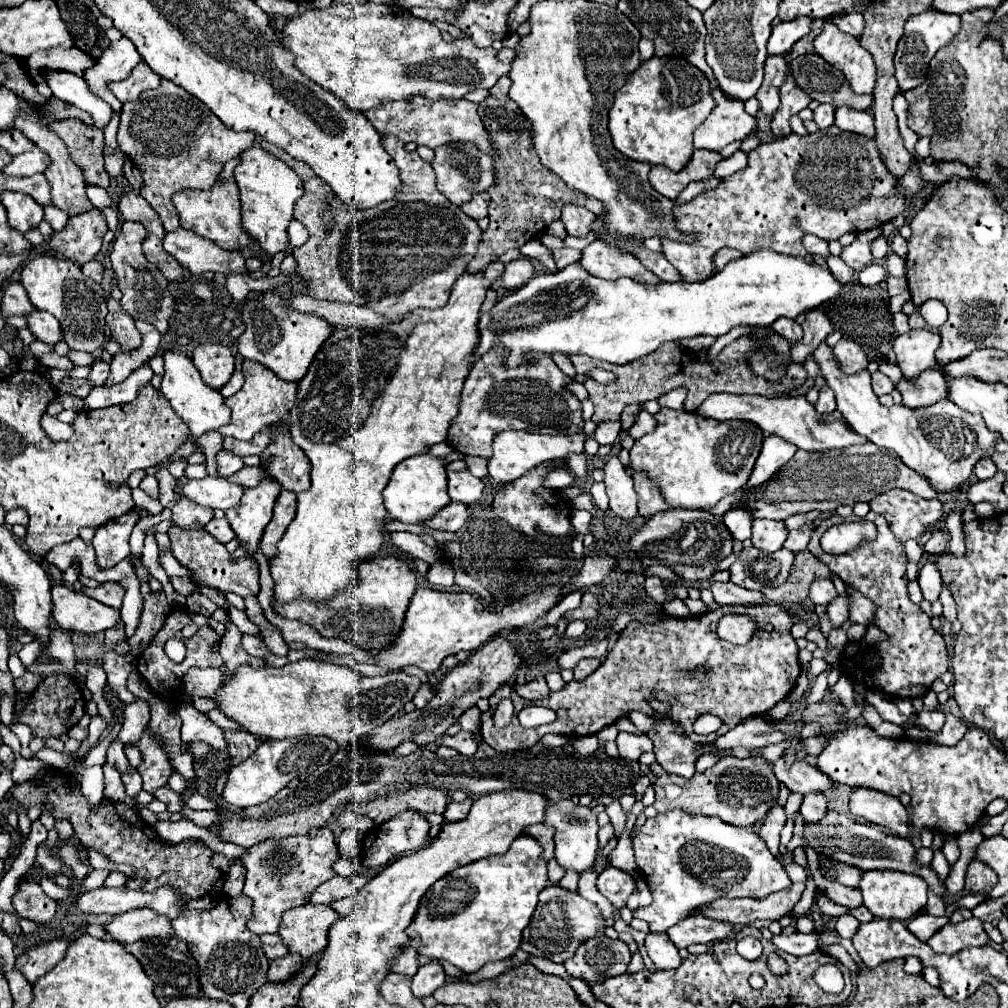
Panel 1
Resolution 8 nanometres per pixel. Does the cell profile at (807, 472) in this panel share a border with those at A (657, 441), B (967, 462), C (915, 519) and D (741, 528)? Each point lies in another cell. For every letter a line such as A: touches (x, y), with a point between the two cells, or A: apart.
A: touches (724, 496)
B: touches (906, 464)
C: touches (903, 489)
D: touches (738, 506)

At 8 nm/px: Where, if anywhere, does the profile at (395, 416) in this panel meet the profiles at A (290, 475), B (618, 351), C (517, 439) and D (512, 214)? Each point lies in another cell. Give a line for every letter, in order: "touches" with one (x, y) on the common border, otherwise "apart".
A: touches (306, 457)
B: touches (479, 336)
C: apart
D: touches (483, 269)

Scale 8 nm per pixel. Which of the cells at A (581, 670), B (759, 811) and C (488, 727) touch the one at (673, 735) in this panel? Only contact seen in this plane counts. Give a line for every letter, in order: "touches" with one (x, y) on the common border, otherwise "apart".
A: apart
B: touches (673, 773)
C: touches (673, 719)

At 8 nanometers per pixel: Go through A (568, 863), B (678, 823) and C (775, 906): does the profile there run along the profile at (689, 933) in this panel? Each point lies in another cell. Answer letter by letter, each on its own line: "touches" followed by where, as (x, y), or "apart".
A: apart
B: touches (678, 920)
C: touches (713, 919)

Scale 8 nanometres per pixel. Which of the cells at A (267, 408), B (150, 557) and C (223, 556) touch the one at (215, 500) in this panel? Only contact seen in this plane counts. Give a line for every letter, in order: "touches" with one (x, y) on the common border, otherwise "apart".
A: apart
B: apart
C: apart

